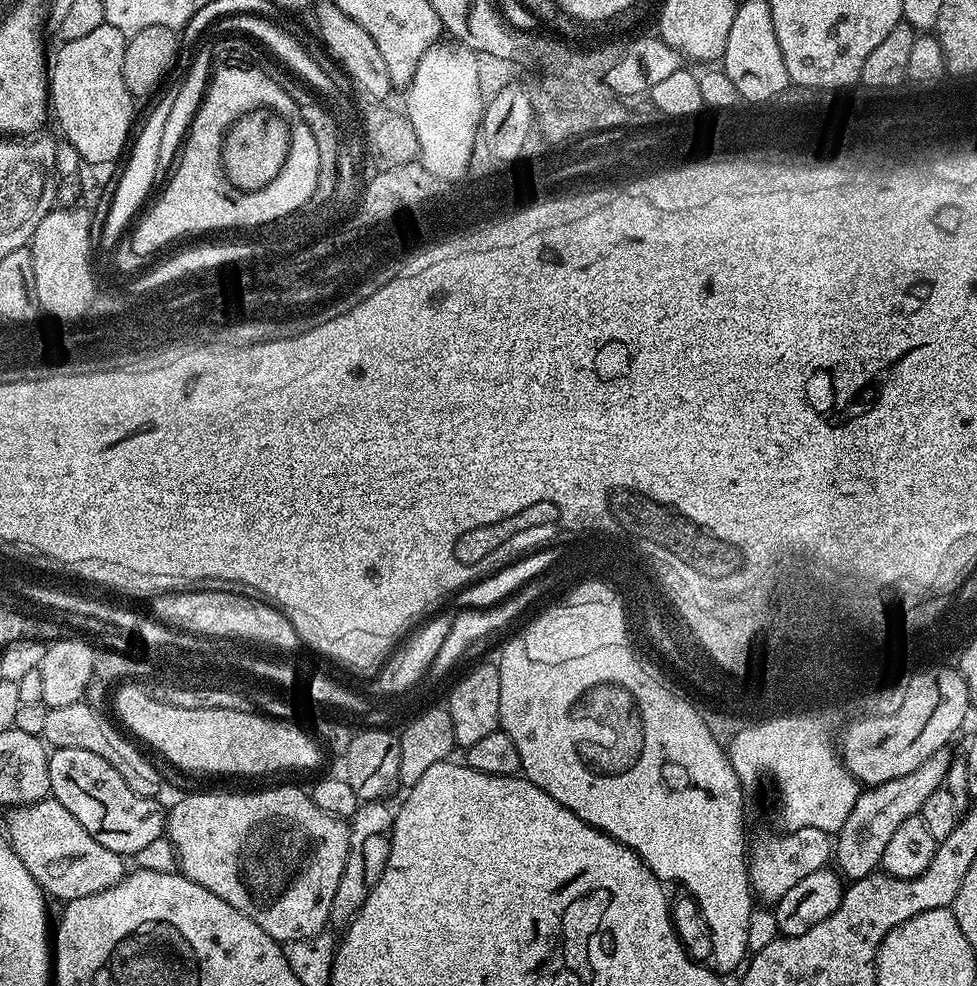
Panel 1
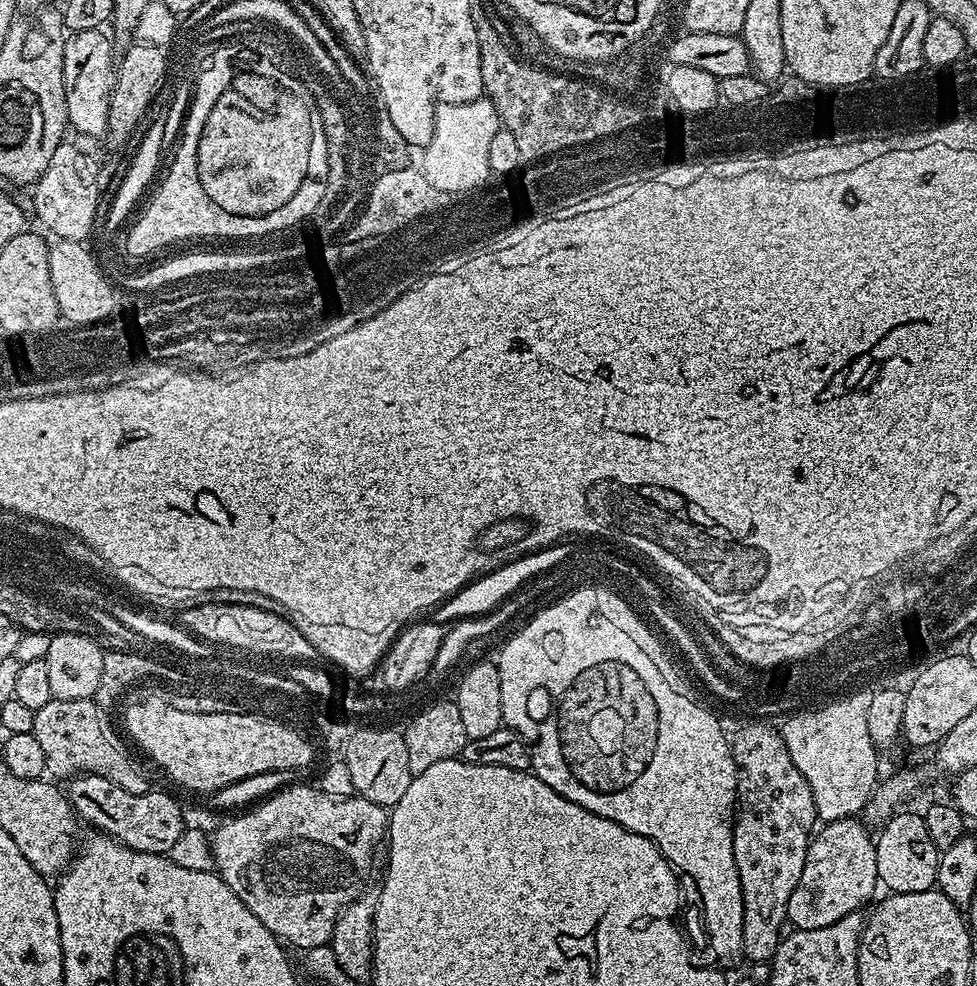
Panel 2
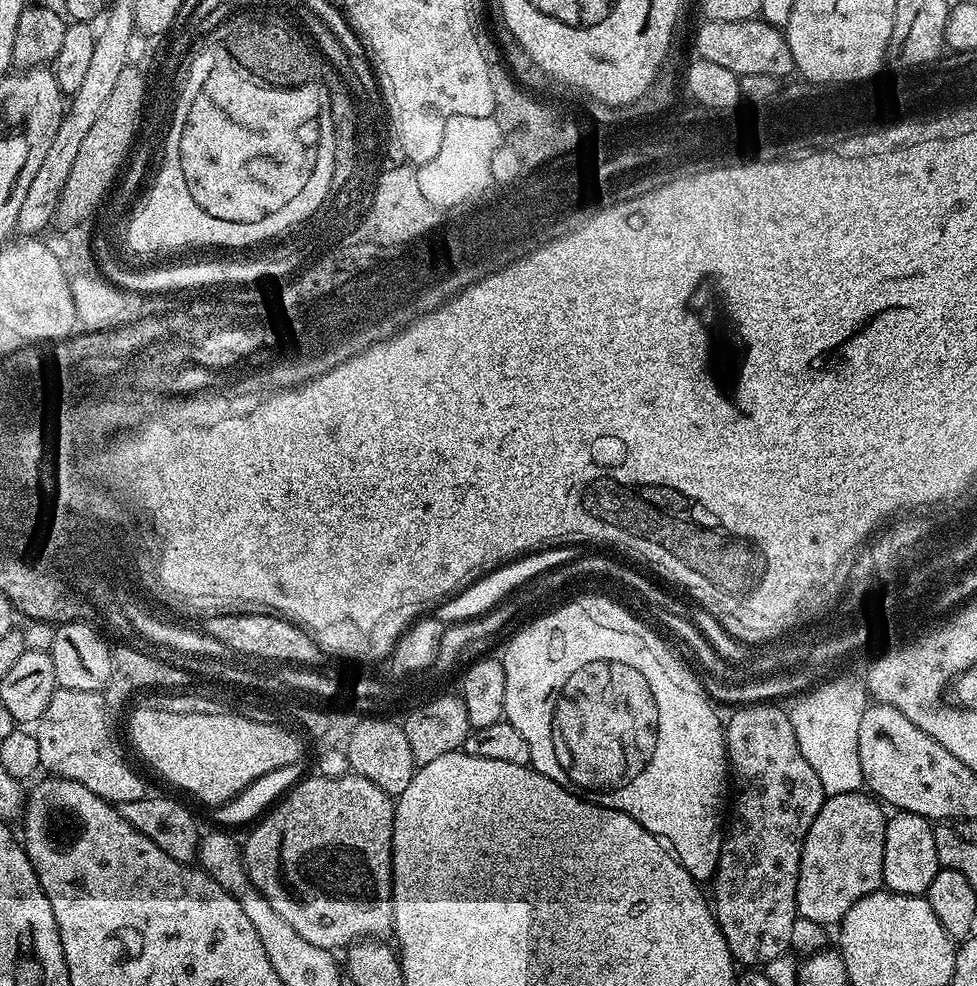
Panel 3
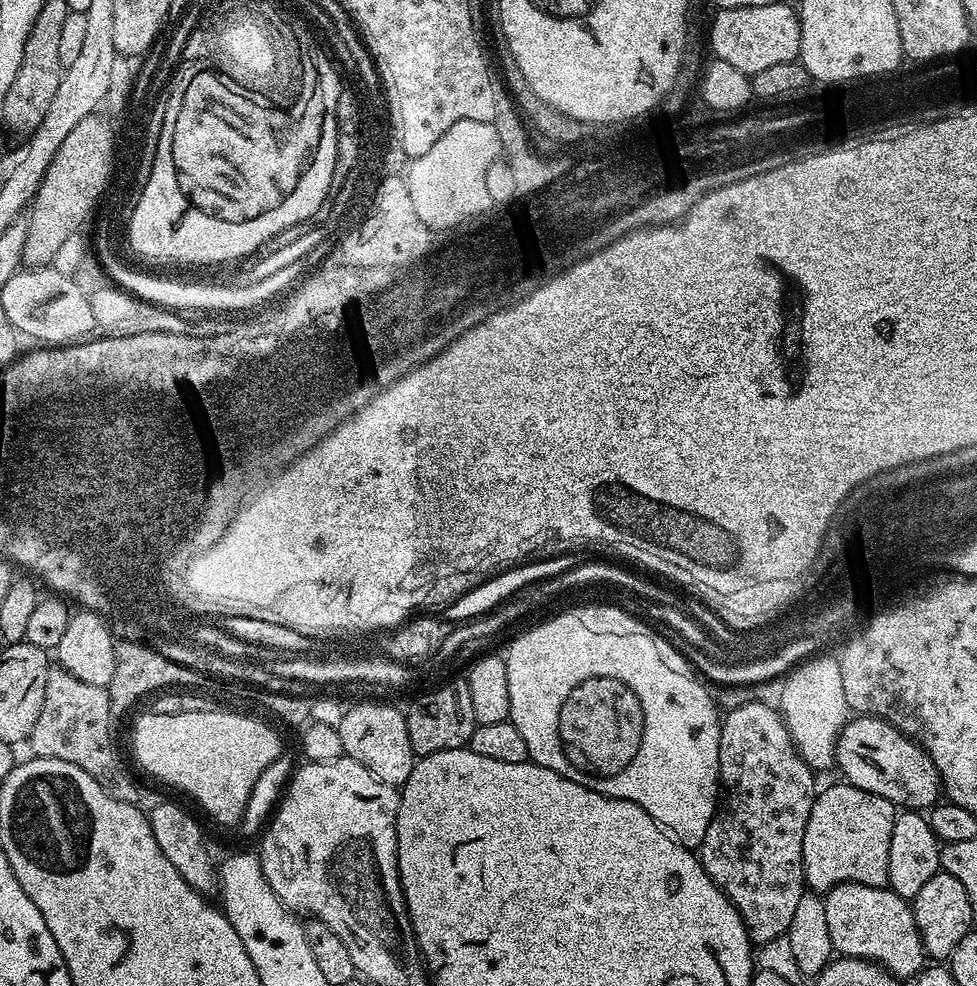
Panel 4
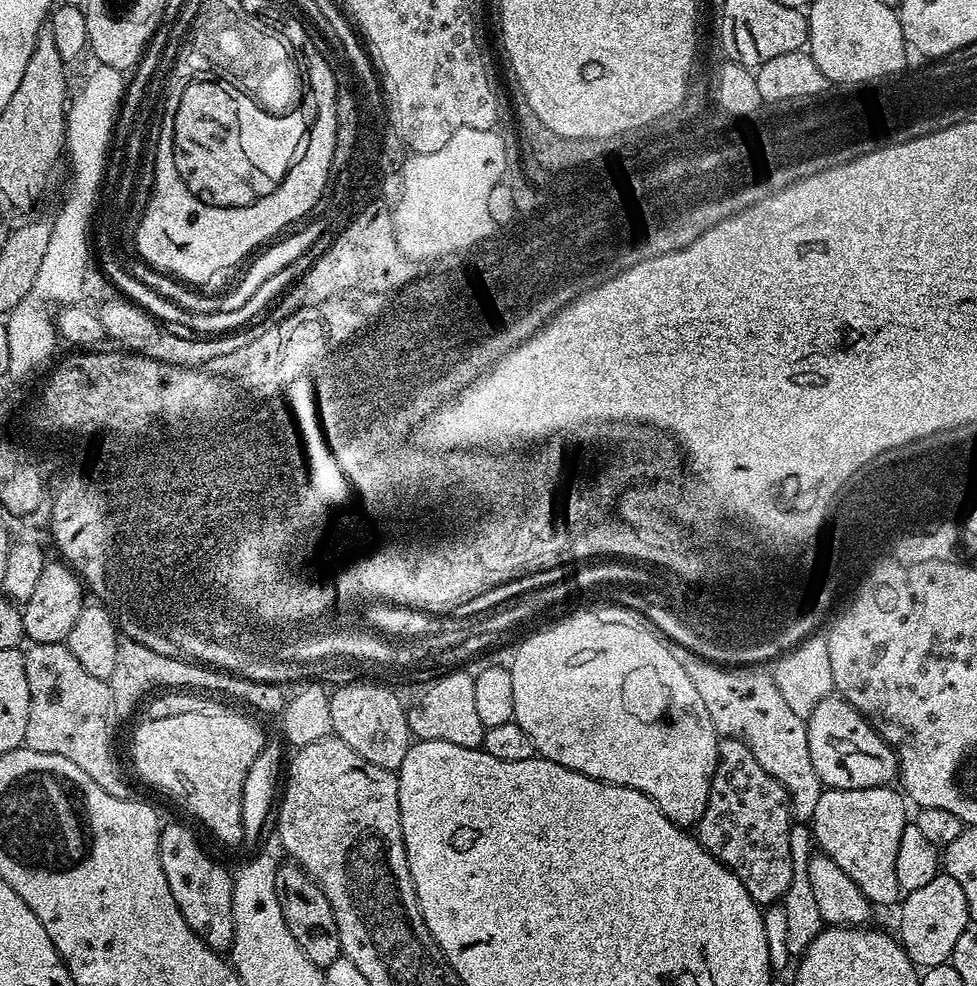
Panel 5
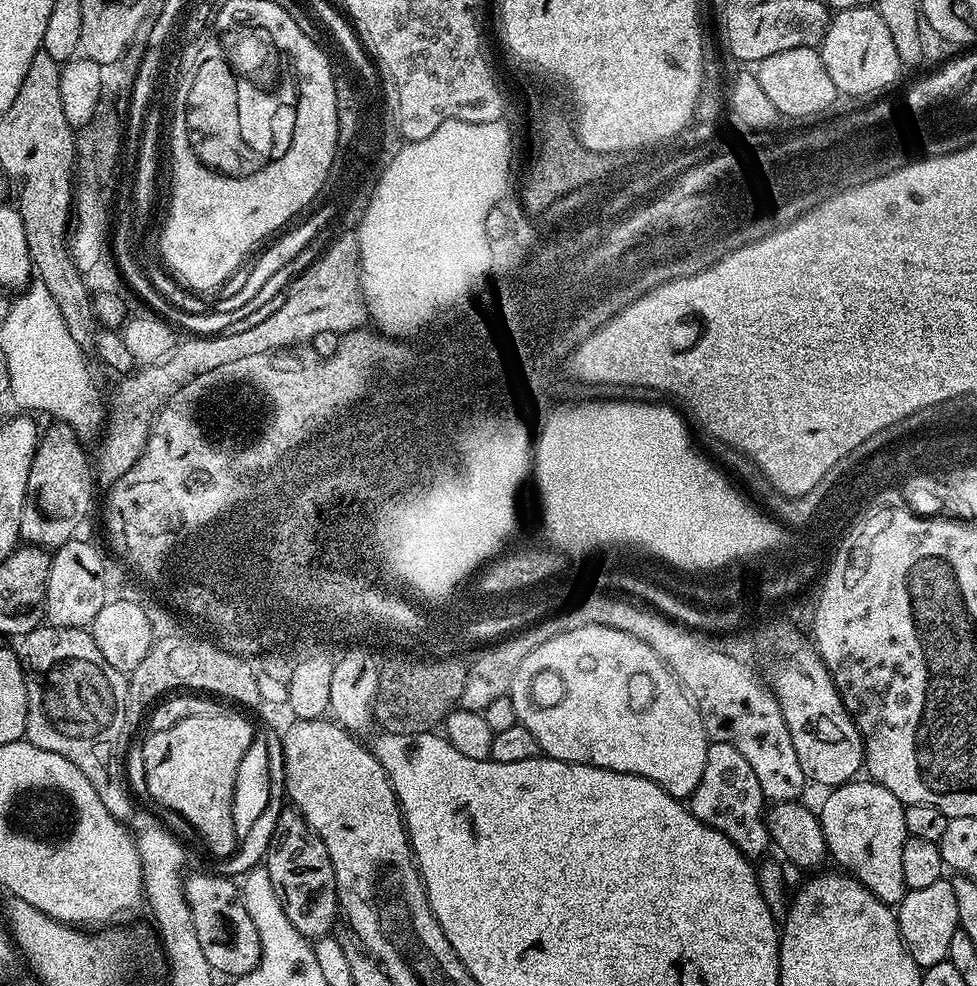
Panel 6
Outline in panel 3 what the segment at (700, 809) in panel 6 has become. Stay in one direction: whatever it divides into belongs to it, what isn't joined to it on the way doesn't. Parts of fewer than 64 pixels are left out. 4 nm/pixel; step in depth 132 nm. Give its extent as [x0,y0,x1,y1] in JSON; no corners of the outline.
[710,703,825,970]

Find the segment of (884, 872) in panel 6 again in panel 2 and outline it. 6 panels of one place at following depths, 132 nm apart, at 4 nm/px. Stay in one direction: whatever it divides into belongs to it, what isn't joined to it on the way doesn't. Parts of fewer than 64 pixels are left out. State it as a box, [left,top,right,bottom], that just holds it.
[788,819,878,930]

